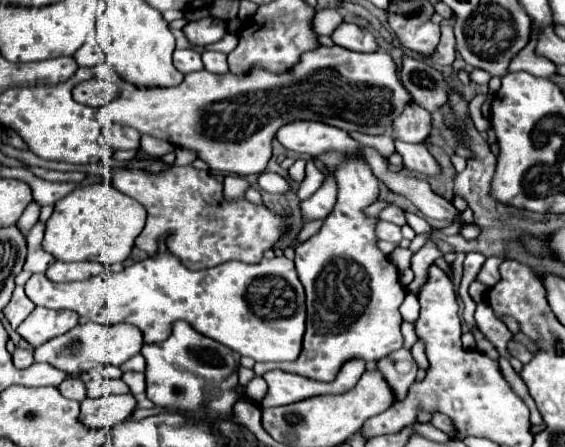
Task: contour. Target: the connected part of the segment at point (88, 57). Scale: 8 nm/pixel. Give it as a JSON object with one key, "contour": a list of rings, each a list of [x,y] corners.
{"contour":[[[84,44],[84,48],[80,48],[80,52],[76,52],[74,60],[78,66],[96,66],[100,62],[98,54],[94,52],[94,48],[90,44]]]}

